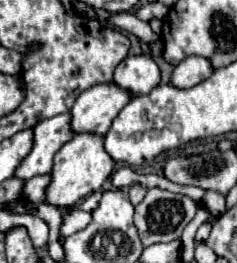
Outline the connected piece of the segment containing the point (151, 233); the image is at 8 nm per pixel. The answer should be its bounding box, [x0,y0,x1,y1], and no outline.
[134,189,196,247]

